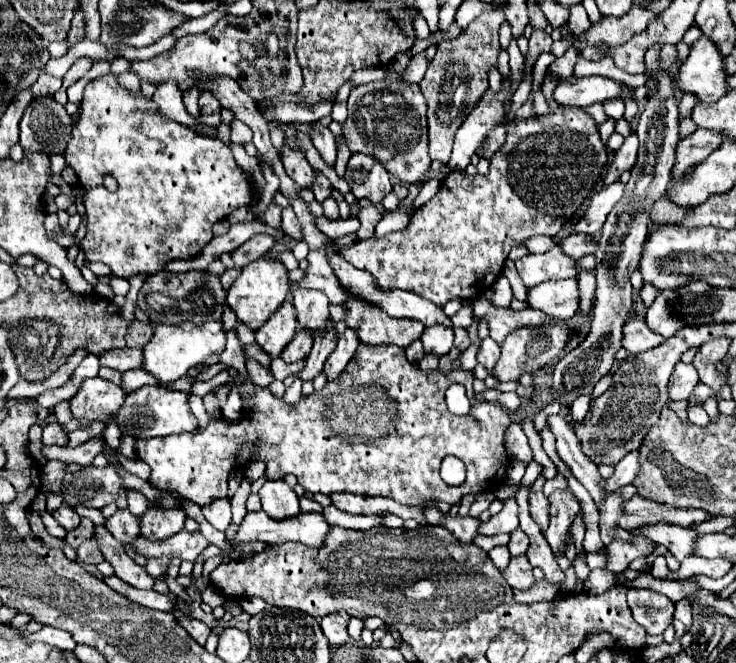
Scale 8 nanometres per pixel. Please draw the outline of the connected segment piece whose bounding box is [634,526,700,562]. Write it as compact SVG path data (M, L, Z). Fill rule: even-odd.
M642 526L634 532L642 532L656 544L664 544L678 562L682 562L686 556L694 556L694 544L700 536L696 530L682 526Z

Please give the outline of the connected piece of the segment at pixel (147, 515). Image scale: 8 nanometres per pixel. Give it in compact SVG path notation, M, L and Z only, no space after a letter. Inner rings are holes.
M148 506L146 512L142 514L140 534L152 540L162 540L180 532L184 528L184 520L186 520L186 514L182 510Z

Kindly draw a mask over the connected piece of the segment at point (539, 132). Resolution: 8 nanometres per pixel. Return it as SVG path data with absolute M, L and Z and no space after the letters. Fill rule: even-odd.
M550 72L544 74L542 94L550 112L544 116L514 120L508 128L504 146L490 158L490 170L486 176L468 176L464 170L454 170L442 180L438 194L412 212L410 224L404 230L386 234L384 238L358 240L350 248L336 246L336 250L340 250L340 254L344 254L344 258L356 268L368 270L378 278L380 286L410 290L436 302L436 306L444 306L452 298L478 298L490 290L514 246L522 246L528 238L540 234L556 236L572 216L576 218L582 212L608 164L608 146L602 142L594 118L586 114L584 108L564 106L554 100L552 94L558 82L558 76Z

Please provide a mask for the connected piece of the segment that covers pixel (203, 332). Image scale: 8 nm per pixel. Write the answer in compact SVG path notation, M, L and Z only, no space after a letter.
M208 320L208 322L202 322L192 328L158 324L154 328L152 340L144 346L144 366L142 368L148 370L152 376L156 376L160 380L160 384L166 384L166 382L178 380L192 366L202 364L206 358L210 358L214 354L222 354L224 348L226 348L226 332L222 328L222 322Z

